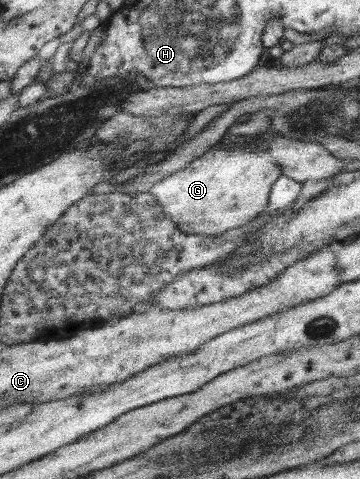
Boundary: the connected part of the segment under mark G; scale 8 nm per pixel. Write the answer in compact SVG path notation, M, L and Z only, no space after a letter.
M245 141L243 145L237 147L227 147L220 142L201 157L188 163L185 169L155 183L155 187L150 192L157 196L167 216L183 233L217 236L251 224L269 207L273 186L283 175L283 169L273 161L273 155L269 155L267 149L257 149L255 142L257 141Z

